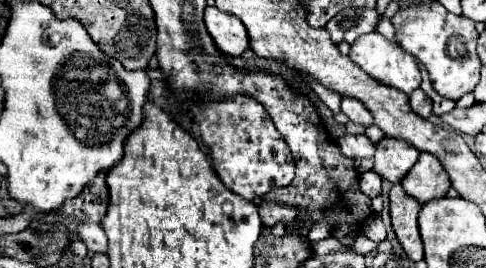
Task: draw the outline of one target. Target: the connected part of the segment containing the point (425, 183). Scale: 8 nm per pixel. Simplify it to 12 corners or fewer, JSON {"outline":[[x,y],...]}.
{"outline":[[422,153],[402,179],[410,197],[446,197],[450,177],[434,155]]}

